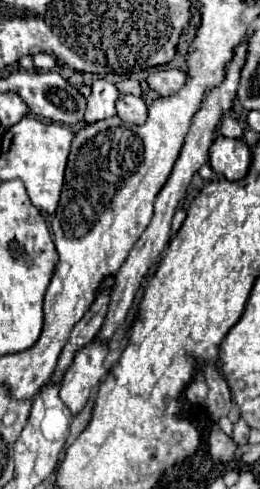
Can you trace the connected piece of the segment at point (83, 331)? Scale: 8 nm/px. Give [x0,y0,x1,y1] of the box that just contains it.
[50,289,112,381]

